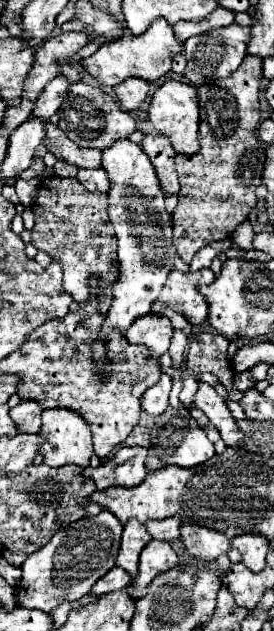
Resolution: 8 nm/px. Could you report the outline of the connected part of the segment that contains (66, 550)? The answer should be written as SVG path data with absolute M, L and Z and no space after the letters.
M107 509L95 517L79 519L67 529L59 529L43 549L31 553L21 565L23 577L17 587L17 605L49 613L61 603L73 603L87 595L97 579L115 567L121 531L121 521L113 513L107 513Z

